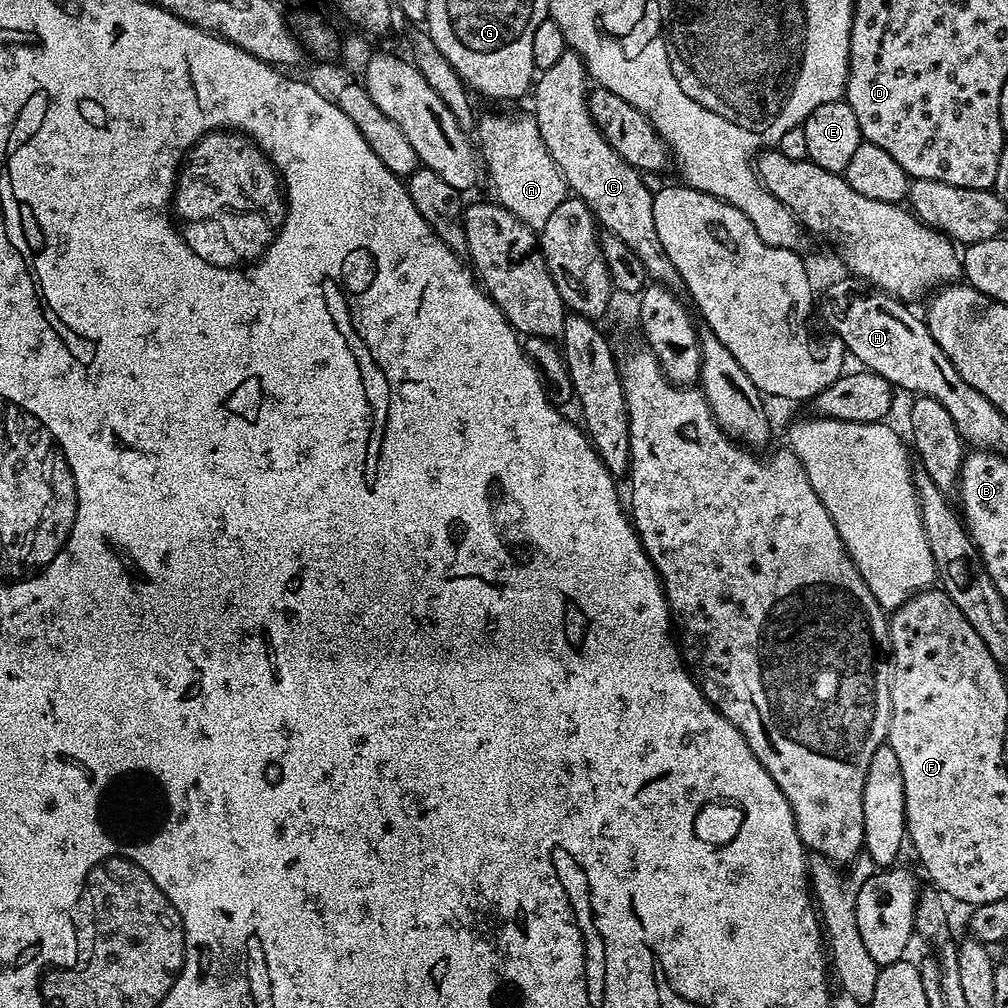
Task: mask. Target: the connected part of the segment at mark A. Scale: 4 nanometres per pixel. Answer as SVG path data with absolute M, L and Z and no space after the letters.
M486 114L477 119L474 138L483 165L493 181L497 203L524 225L539 232L554 209L569 196L568 184L552 156L546 150L541 131L533 115L502 116Z

